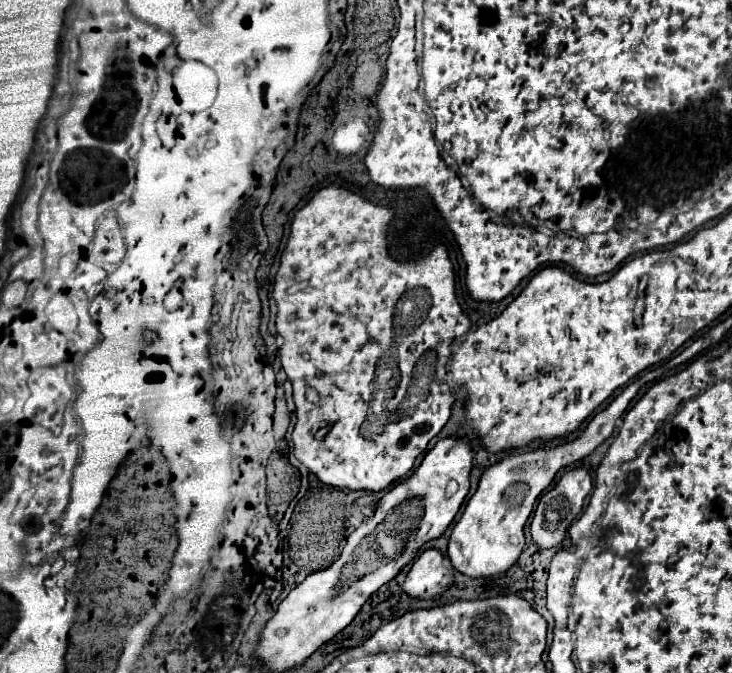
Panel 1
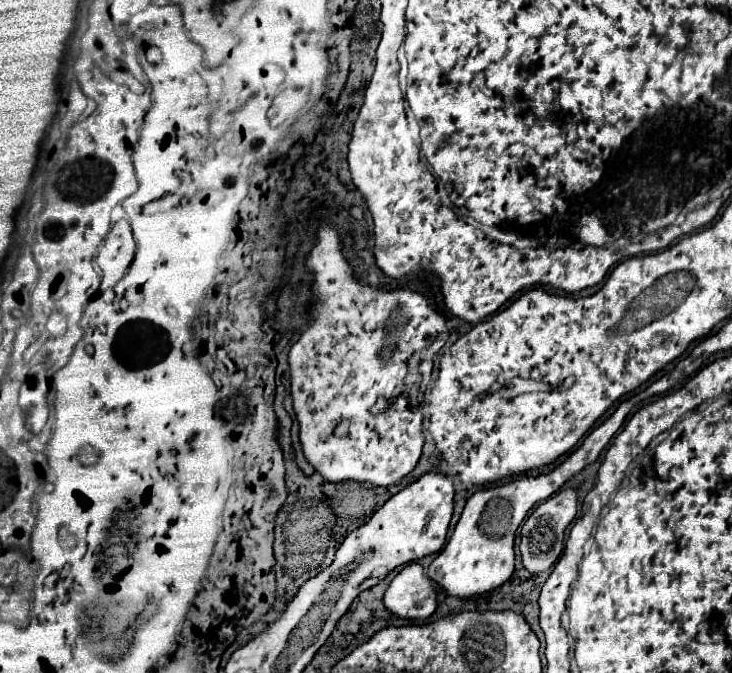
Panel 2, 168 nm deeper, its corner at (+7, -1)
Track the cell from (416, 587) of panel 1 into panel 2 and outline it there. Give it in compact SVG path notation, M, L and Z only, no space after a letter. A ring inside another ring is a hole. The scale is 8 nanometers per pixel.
M408 563L384 593L384 605L396 617L428 619L436 609L436 583L420 563Z

